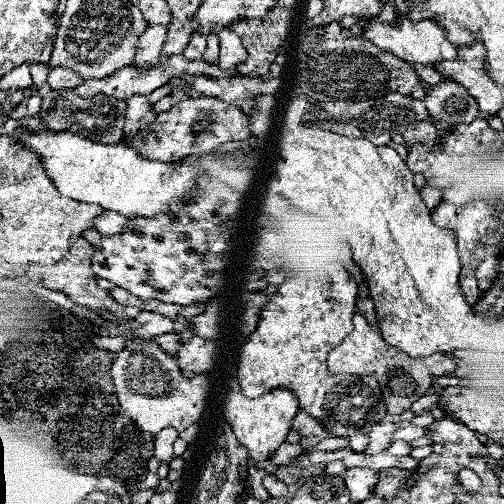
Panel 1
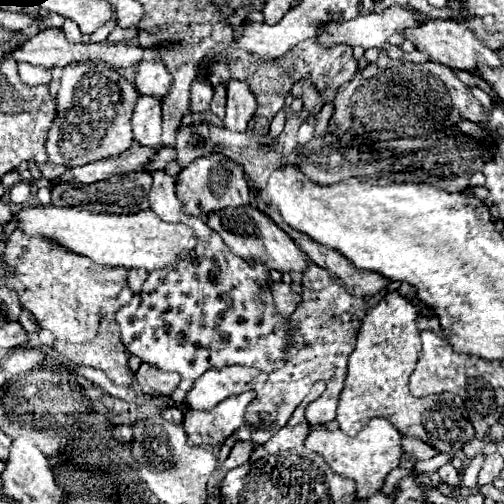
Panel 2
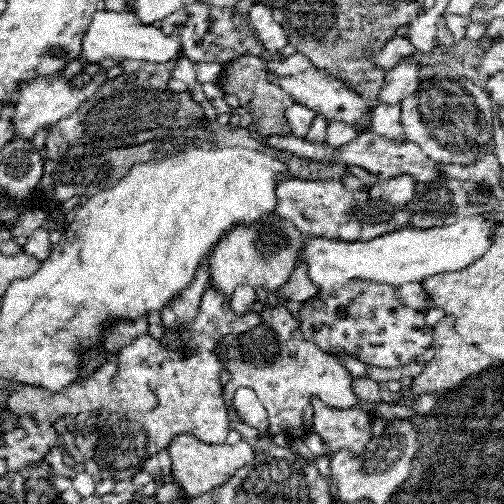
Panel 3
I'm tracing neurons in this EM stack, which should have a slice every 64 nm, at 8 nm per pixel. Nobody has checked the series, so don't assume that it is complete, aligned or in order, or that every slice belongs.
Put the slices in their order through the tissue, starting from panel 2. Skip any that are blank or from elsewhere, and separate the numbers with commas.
2, 1, 3

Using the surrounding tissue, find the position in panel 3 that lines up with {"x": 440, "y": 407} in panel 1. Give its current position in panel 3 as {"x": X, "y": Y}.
{"x": 55, "y": 445}

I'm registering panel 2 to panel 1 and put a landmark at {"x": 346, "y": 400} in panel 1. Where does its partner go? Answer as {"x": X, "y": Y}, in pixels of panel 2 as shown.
{"x": 442, "y": 424}

